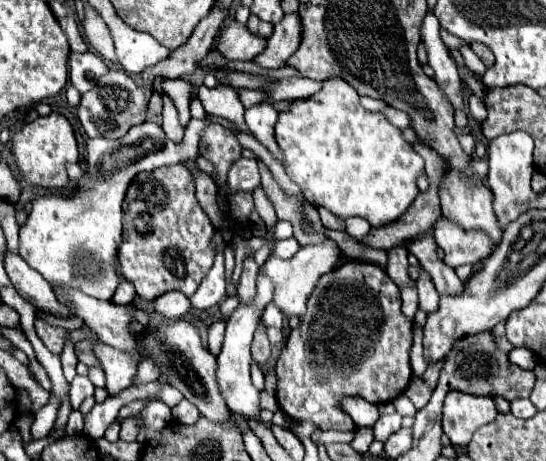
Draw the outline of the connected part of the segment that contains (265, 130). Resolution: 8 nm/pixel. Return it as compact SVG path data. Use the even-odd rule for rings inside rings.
M268 103L254 105L252 109L246 109L246 113L244 113L244 121L246 121L250 133L272 153L272 157L276 161L282 163L282 153L280 153L280 147L274 139L276 119L278 119L278 113Z

